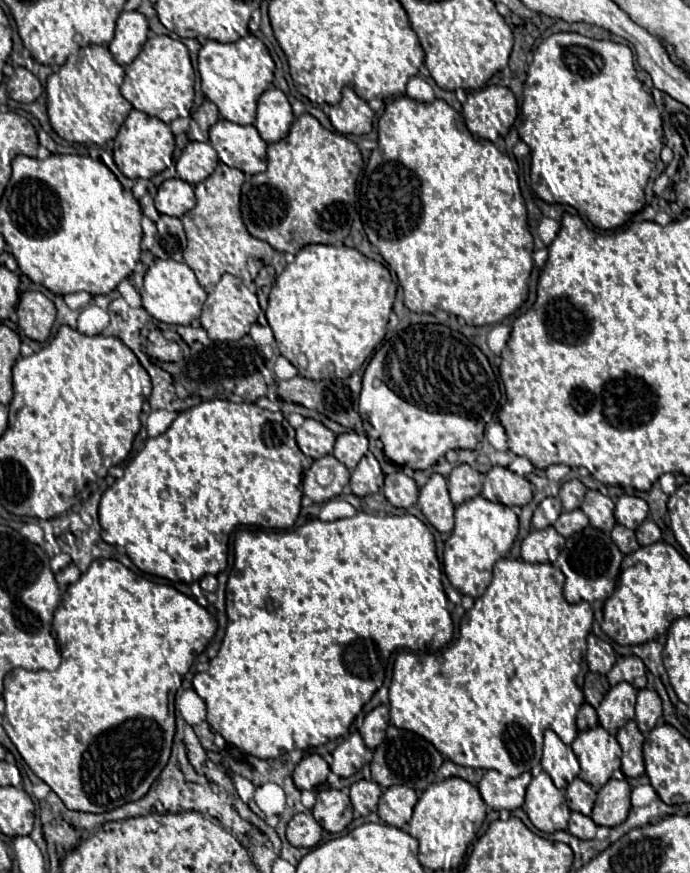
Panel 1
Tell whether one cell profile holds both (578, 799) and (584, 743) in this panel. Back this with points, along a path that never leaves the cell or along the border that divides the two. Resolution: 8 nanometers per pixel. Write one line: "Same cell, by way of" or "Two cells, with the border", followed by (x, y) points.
Two cells, with the border (578, 777), (581, 778), (581, 780), (587, 781), (587, 784), (590, 784), (592, 787), (594, 787), (594, 789), (597, 790)

